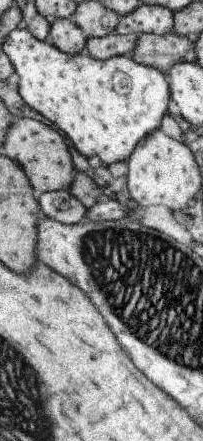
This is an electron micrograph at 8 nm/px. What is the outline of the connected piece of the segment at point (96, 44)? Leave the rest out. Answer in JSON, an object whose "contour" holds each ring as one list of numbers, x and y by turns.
{"contour":[[114,32,101,37,90,37,85,40,85,52,96,60,106,60,116,55,128,56,136,39,134,33,119,35]]}

